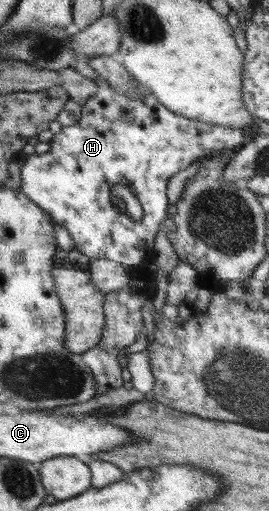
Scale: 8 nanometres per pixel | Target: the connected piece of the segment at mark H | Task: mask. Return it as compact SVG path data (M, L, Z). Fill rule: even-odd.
M98 74L97 78L92 80L92 82L96 84L96 95L94 95L92 99L88 100L86 104L81 106L80 120L78 120L78 122L72 126L62 128L59 134L52 137L52 140L49 142L50 149L46 153L38 154L30 151L26 155L24 165L21 167L22 185L20 188L22 192L24 192L24 195L28 196L28 199L32 200L32 202L36 203L38 207L43 208L44 211L48 212L56 224L60 225L62 228L65 228L69 232L69 235L75 242L75 248L82 252L82 254L85 254L91 259L113 260L114 262L126 264L128 267L133 267L140 264L140 262L143 260L145 251L153 249L158 228L160 228L160 225L162 225L166 219L168 206L170 206L167 195L165 194L168 180L170 180L170 178L172 178L176 172L180 172L180 170L188 168L188 166L190 166L190 164L192 164L192 162L194 162L197 158L212 158L219 150L228 150L229 148L234 147L240 148L246 144L246 139L244 137L243 130L226 128L224 126L214 126L206 122L185 118L185 116L176 114L166 109L163 105L160 105L160 101L158 101L158 99L152 95L152 91L140 85L140 83L134 80L134 78L132 78L132 84L136 84L138 94L140 94L140 99L128 97L126 93L122 93L122 95L116 93L116 91L114 91L114 89L108 85L108 81L106 81L106 79L102 79L102 77L100 77ZM117 184L124 184L130 187L134 194L136 194L136 199L138 199L140 202L143 211L143 217L139 221L132 220L128 215L122 214L114 208L112 203L113 197L110 193L112 193L112 187L116 186Z

